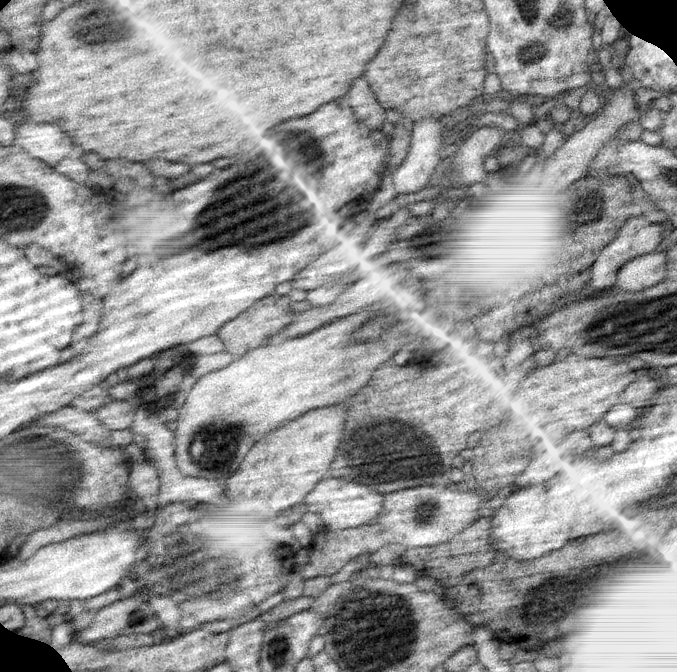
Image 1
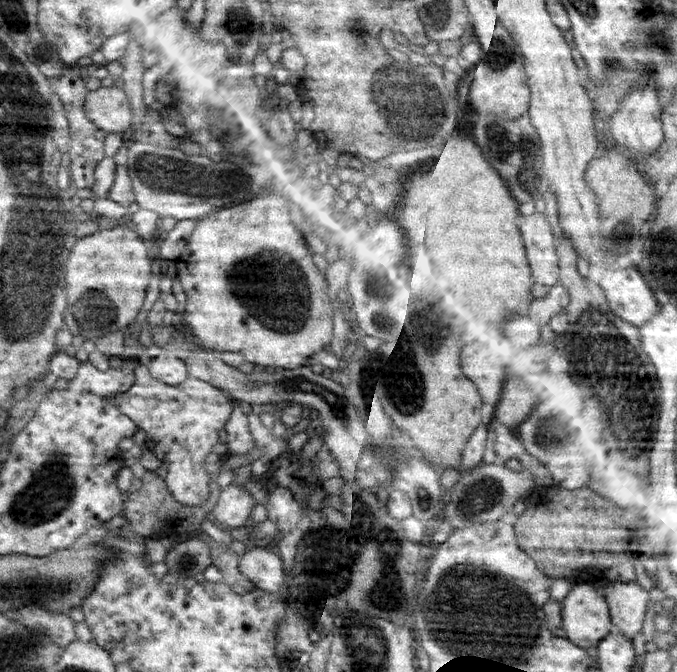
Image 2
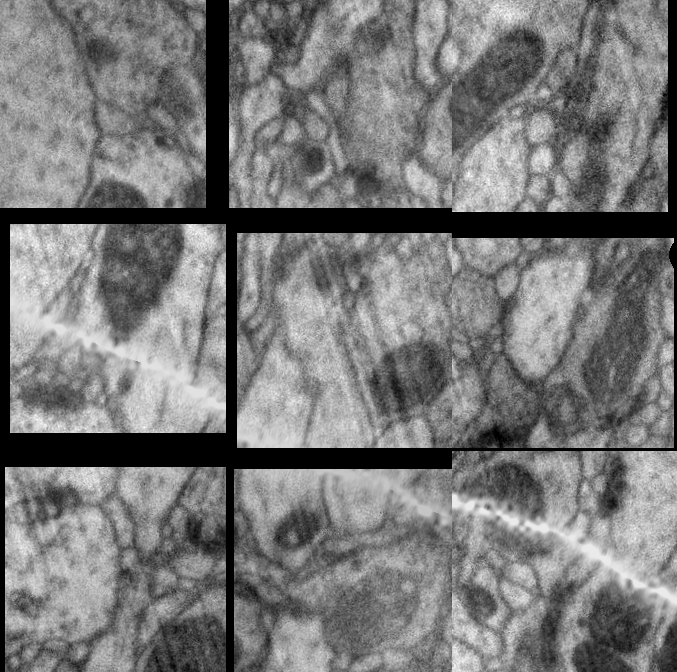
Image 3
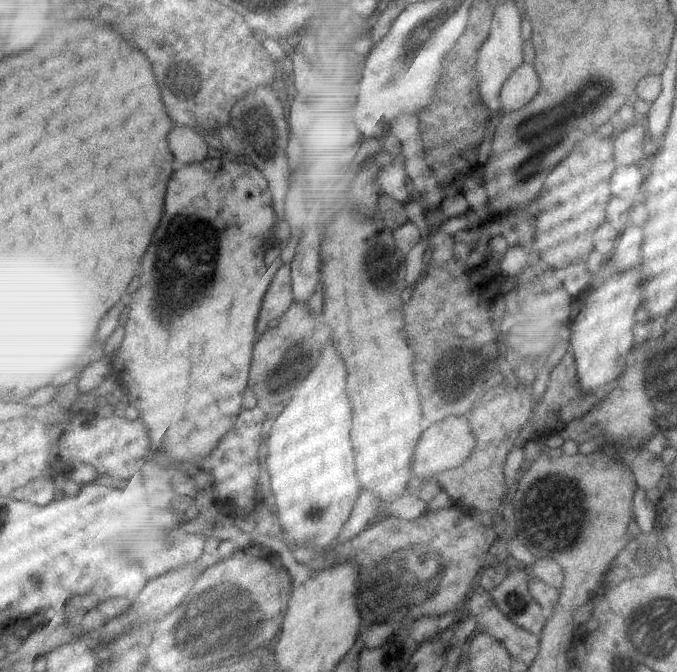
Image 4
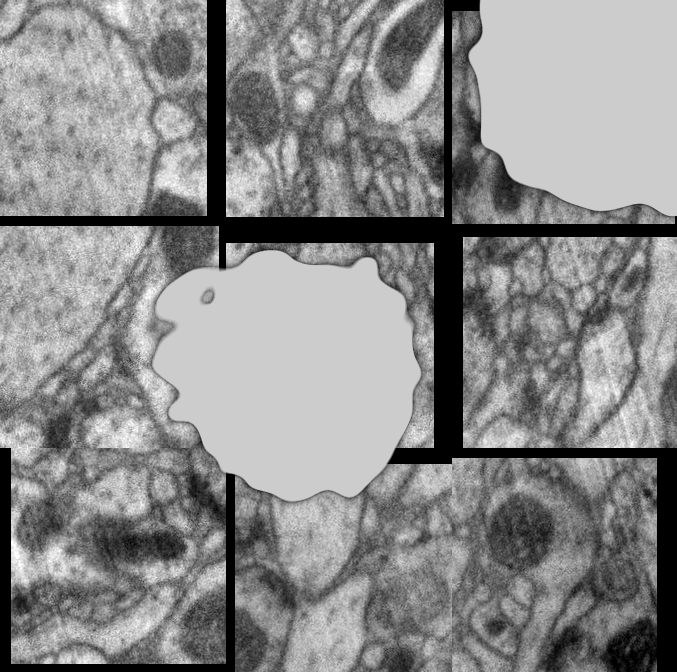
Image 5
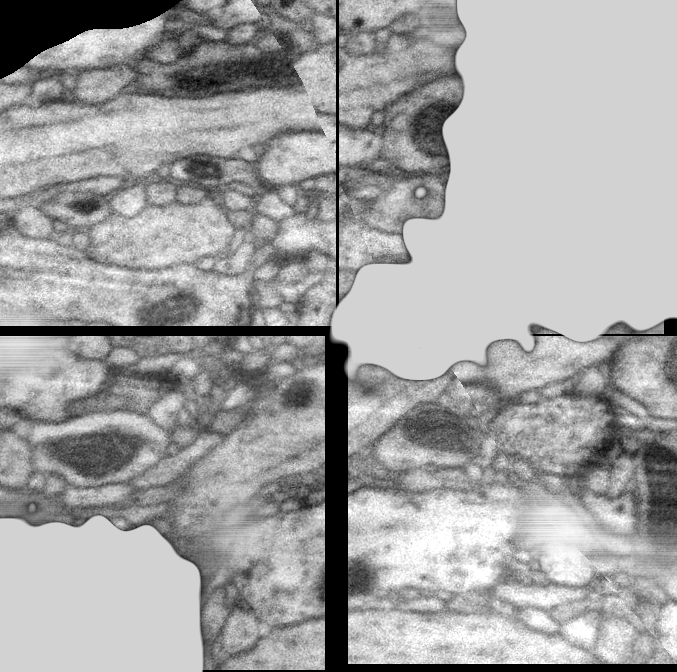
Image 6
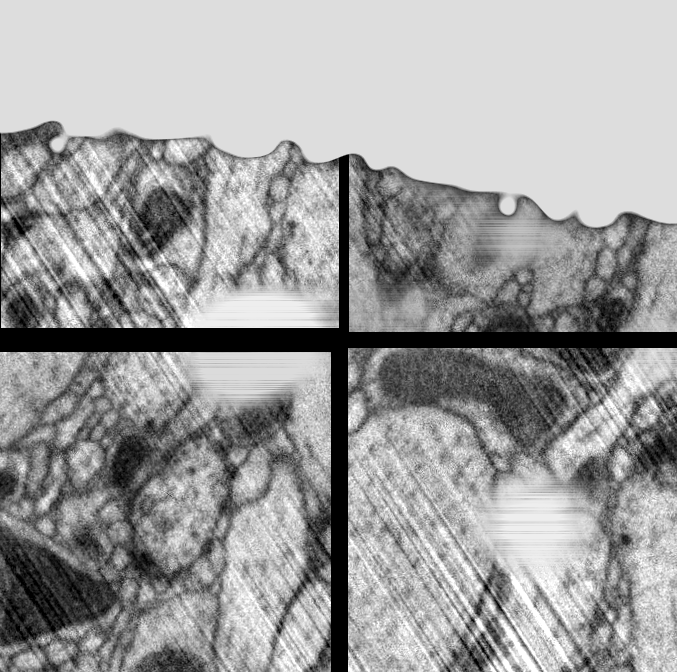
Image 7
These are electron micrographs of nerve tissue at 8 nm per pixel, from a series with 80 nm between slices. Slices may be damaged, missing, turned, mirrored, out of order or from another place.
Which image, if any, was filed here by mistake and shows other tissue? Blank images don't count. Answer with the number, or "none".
2

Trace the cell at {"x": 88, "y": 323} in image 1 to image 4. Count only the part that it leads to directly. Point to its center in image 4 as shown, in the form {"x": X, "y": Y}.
{"x": 160, "y": 479}

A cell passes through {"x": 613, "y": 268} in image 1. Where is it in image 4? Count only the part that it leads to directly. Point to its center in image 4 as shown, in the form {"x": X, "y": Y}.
{"x": 501, "y": 54}

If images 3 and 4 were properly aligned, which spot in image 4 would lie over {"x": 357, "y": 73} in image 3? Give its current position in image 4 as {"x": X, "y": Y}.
{"x": 428, "y": 94}

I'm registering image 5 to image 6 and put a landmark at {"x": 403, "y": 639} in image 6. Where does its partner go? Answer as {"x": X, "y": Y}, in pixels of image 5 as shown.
{"x": 110, "y": 247}

